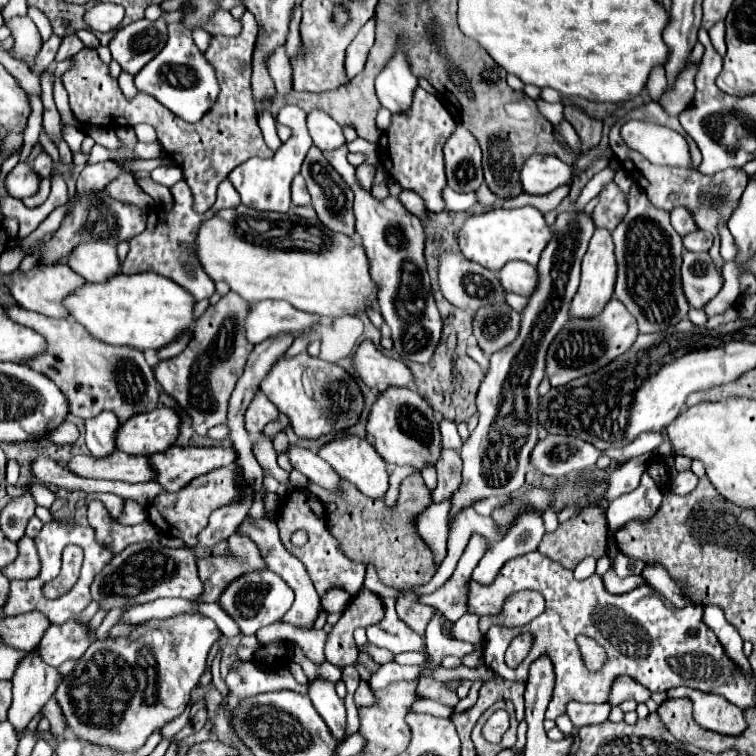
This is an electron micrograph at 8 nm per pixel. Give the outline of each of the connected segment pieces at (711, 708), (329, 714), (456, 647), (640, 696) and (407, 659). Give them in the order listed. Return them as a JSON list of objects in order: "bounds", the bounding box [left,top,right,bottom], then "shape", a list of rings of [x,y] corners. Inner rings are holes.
[{"bounds":[667,688,745,736],"shape":[[[673,688],[667,692],[669,698],[689,698],[693,702],[693,718],[699,726],[715,730],[723,735],[736,736],[745,730],[742,711],[729,700],[717,694],[693,690],[693,688]]]},{"bounds":[309,678,347,740],"shape":[[[317,678],[311,682],[309,688],[309,698],[319,712],[319,716],[325,720],[329,726],[331,734],[337,740],[345,740],[345,728],[347,728],[347,712],[345,712],[345,702],[337,696],[335,684]]]},{"bounds":[425,614,473,666],"shape":[[[437,614],[431,624],[427,626],[427,636],[425,636],[425,642],[427,642],[427,650],[429,654],[433,656],[435,664],[433,666],[439,666],[441,664],[441,658],[451,654],[451,656],[457,656],[457,658],[463,658],[467,654],[473,652],[473,644],[471,642],[465,642],[465,644],[459,644],[457,640],[447,640],[443,634],[441,634],[441,622],[443,622],[443,616]]]},{"bounds":[609,676,651,706],"shape":[[[619,676],[613,684],[611,696],[609,696],[609,704],[617,706],[623,700],[635,700],[635,702],[647,702],[651,698],[651,692],[645,690],[641,684],[637,684],[635,680],[627,678],[627,676]]]},{"bounds":[395,652,425,666],"shape":[[[415,652],[415,654],[399,654],[399,656],[395,656],[395,662],[397,664],[403,664],[403,666],[421,666],[425,662],[425,656],[421,652]]]}]

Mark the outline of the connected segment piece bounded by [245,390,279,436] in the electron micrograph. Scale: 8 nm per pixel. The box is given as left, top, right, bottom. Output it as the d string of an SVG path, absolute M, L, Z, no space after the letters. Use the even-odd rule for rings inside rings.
M257 390L251 404L249 404L249 408L247 408L247 412L245 412L245 428L247 428L247 432L253 434L253 436L259 434L265 428L267 422L277 418L277 414L279 414L277 406L271 404L261 390Z

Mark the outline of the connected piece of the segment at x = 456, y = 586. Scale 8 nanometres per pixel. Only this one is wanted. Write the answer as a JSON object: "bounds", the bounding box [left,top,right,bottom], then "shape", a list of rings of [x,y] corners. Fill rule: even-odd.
{"bounds":[419,534,487,622],"shape":[[[471,534],[471,540],[453,572],[453,576],[443,584],[441,590],[433,592],[433,594],[419,597],[419,601],[423,604],[429,604],[433,608],[437,608],[447,620],[457,622],[465,612],[465,596],[467,596],[467,580],[471,578],[473,568],[477,566],[477,562],[481,560],[481,556],[487,550],[487,540],[481,534]]]}

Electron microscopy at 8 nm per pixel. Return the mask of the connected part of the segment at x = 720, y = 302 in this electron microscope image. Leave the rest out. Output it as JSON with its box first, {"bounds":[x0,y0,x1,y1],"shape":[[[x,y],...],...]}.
{"bounds":[705,282,739,318],"shape":[[[735,282],[735,284],[725,284],[725,286],[721,288],[721,292],[719,292],[713,300],[709,300],[709,304],[705,306],[707,318],[713,318],[713,316],[717,316],[717,314],[721,314],[721,312],[727,312],[727,310],[735,304],[737,296],[739,296],[739,282]]]}

